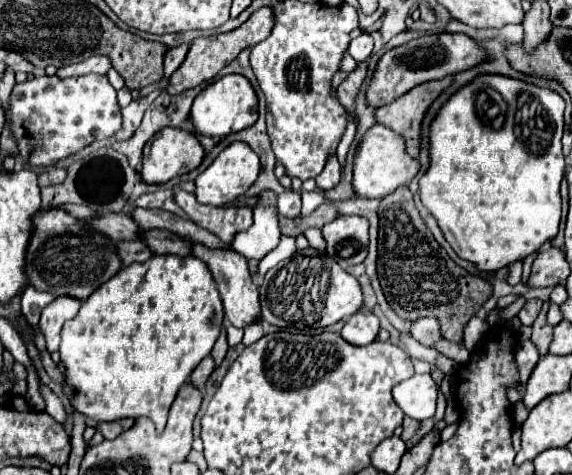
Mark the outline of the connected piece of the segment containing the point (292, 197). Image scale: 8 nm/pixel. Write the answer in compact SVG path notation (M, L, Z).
M285 190L277 196L279 214L285 218L297 218L301 214L301 194L295 190Z

